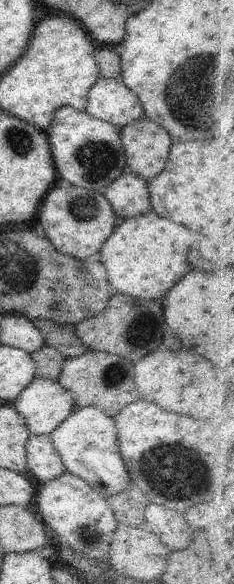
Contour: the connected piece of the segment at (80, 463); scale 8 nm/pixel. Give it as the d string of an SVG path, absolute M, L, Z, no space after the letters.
M92 406L75 408L68 416L68 419L66 419L62 425L58 425L58 429L54 429L49 436L52 443L54 443L54 447L56 447L56 451L60 454L65 469L84 479L92 489L101 493L105 498L119 494L132 483L118 445L115 418L106 415L105 411L101 407Z

